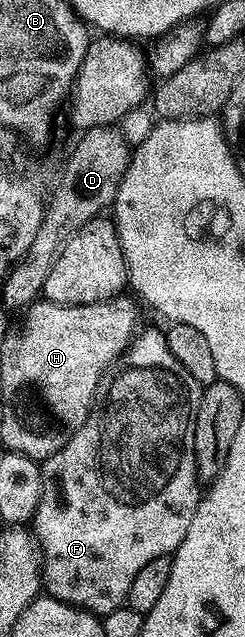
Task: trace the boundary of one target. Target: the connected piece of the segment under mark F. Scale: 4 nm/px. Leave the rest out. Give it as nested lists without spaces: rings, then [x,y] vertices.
[[[147,328],[132,339],[125,352],[125,360],[131,365],[124,372],[119,372],[111,380],[107,388],[107,401],[96,407],[87,420],[65,442],[65,446],[57,453],[50,456],[41,464],[41,502],[35,511],[33,521],[33,540],[37,545],[38,555],[41,557],[41,584],[46,595],[85,612],[93,612],[102,618],[113,610],[124,607],[129,594],[129,586],[133,586],[133,578],[137,570],[142,570],[153,558],[171,556],[181,546],[185,533],[189,531],[189,522],[193,522],[193,514],[199,505],[201,495],[201,479],[195,468],[194,458],[194,426],[197,418],[201,385],[173,358],[167,345],[166,335],[155,328]]]

